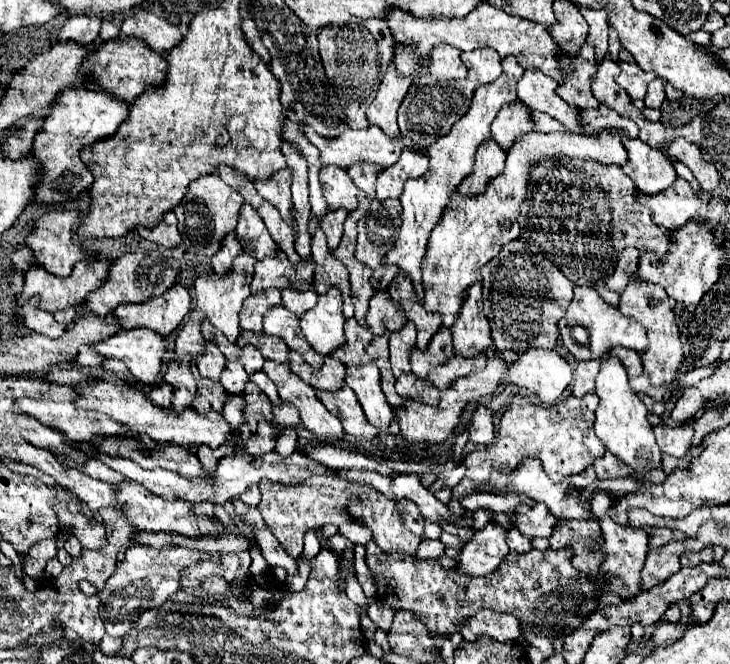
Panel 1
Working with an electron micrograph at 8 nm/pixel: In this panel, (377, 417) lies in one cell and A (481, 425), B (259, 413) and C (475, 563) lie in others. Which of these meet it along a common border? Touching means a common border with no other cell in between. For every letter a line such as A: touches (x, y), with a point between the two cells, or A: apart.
A: apart
B: apart
C: apart

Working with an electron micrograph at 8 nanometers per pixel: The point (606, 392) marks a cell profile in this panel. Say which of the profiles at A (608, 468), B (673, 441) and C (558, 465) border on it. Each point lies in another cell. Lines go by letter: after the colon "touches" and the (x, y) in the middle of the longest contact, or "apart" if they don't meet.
A: touches (621, 460)
B: touches (655, 440)
C: touches (594, 421)

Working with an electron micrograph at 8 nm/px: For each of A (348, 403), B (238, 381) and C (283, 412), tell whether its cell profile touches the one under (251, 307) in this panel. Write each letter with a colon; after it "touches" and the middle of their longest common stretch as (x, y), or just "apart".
A: apart
B: apart
C: apart

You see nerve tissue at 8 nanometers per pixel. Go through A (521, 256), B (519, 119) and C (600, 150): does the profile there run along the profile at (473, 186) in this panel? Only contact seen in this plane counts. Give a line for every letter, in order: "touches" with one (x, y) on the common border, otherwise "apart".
A: apart
B: touches (498, 144)
C: touches (488, 183)

